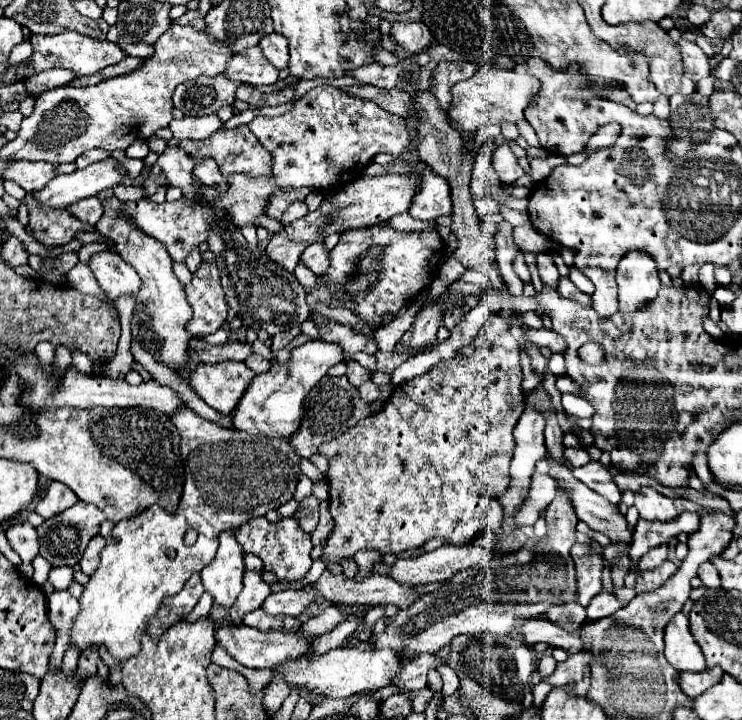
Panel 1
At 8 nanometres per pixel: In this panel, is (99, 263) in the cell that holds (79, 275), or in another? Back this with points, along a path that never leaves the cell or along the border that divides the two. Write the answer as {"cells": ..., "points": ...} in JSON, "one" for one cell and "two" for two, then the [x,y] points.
{"cells":"two","points":[[88,263],[90,270],[92,270],[94,276],[96,277],[96,280],[98,281],[98,284],[106,293],[107,301]]}

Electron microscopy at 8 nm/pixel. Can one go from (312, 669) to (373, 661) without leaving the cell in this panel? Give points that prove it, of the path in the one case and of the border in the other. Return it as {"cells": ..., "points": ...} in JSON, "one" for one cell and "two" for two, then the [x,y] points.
{"cells":"one","points":[[344,673]]}

